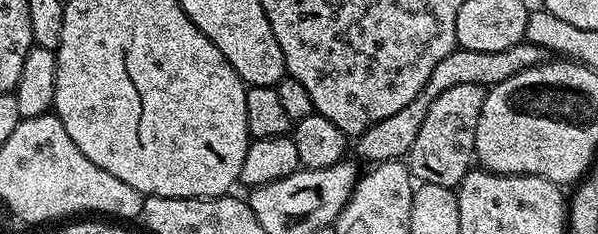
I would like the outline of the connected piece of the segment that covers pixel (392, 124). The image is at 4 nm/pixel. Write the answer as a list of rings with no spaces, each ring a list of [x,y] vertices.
[[[521,42],[513,45],[509,49],[501,49],[498,53],[477,53],[477,49],[465,49],[456,46],[449,57],[441,57],[437,69],[429,73],[429,81],[425,81],[425,89],[405,105],[405,109],[397,109],[393,117],[385,117],[385,121],[377,121],[369,129],[365,129],[354,140],[353,151],[360,160],[367,162],[367,165],[384,163],[390,159],[402,160],[410,156],[413,141],[417,141],[417,132],[425,121],[425,113],[429,113],[429,105],[445,93],[445,89],[453,89],[453,85],[481,85],[485,89],[496,87],[501,81],[509,81],[517,73],[525,69],[535,67],[544,62],[545,52],[542,47],[533,45],[529,42]]]

